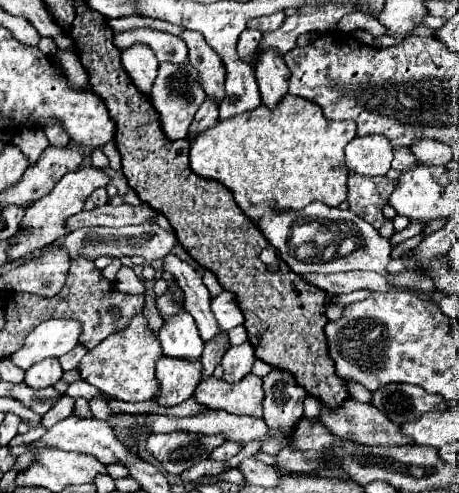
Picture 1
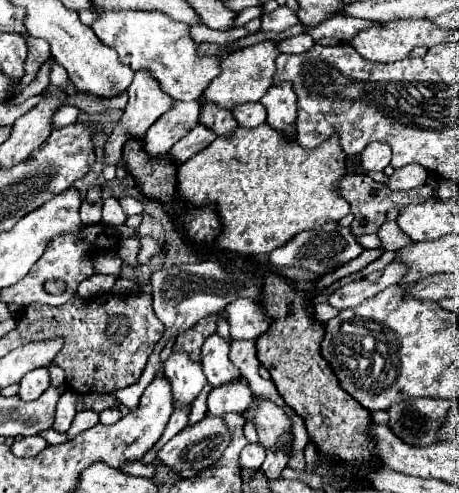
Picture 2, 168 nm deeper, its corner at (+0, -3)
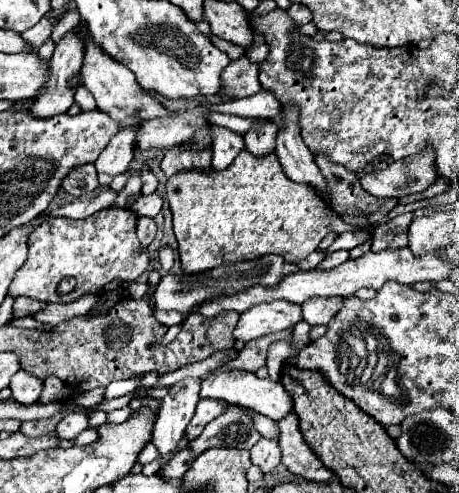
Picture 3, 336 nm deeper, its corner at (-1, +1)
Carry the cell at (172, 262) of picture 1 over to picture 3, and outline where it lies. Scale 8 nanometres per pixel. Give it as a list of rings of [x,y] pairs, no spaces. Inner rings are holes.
[[[231,370],[231,372],[217,374],[217,376],[213,376],[213,374],[207,376],[201,382],[199,398],[213,398],[213,400],[219,398],[219,400],[225,400],[227,404],[233,404],[233,406],[247,406],[249,410],[263,414],[263,416],[271,418],[273,422],[279,422],[285,416],[295,412],[293,410],[293,396],[285,390],[285,386],[281,382],[273,382],[269,378],[261,380],[253,372],[243,372],[243,370]]]

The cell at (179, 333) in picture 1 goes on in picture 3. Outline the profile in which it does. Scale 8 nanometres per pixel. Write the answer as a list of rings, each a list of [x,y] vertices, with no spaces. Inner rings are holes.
[[[181,380],[161,400],[163,408],[157,414],[153,426],[153,438],[151,438],[151,444],[159,450],[157,458],[161,460],[161,468],[157,470],[157,476],[163,476],[165,466],[173,458],[185,434],[187,422],[191,422],[195,414],[195,406],[199,402],[199,386],[201,380]]]

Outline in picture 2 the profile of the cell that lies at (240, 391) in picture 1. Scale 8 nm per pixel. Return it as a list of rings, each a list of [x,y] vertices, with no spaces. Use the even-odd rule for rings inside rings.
[[[256,398],[252,400],[250,408],[242,412],[242,416],[250,422],[254,422],[256,430],[258,430],[258,438],[260,444],[264,448],[270,448],[278,442],[278,438],[282,436],[284,430],[290,430],[292,422],[290,418],[284,414],[282,408],[278,408],[274,402],[270,400],[260,400],[260,404],[256,402]]]

